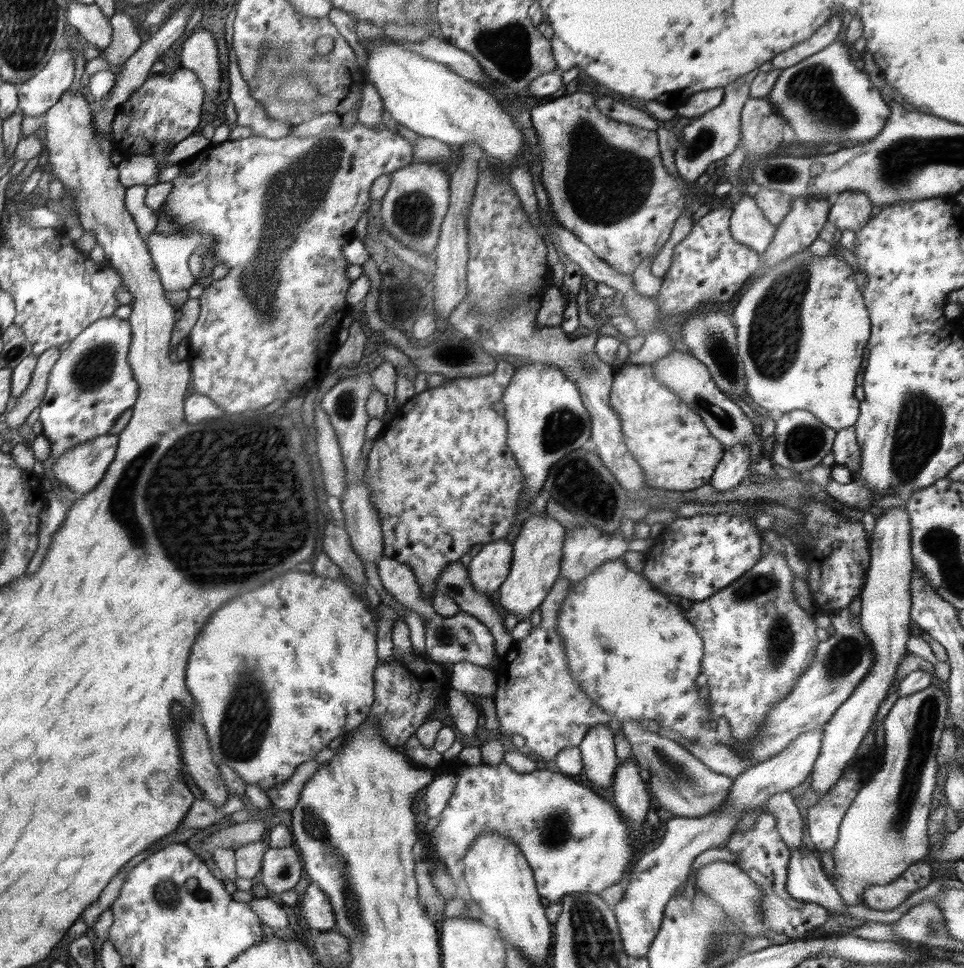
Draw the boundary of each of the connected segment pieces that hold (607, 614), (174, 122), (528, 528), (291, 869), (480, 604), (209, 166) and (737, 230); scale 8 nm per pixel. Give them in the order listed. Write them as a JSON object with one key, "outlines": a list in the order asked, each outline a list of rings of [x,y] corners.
{"outlines":[[[[620,558],[614,561],[606,561],[602,565],[596,567],[596,570],[592,570],[590,574],[582,578],[578,583],[572,583],[572,589],[567,592],[566,598],[560,605],[560,611],[558,611],[558,624],[556,626],[556,633],[562,637],[562,644],[564,644],[564,650],[566,650],[566,660],[568,660],[568,668],[570,668],[570,676],[576,684],[580,684],[580,688],[584,690],[584,694],[596,704],[596,706],[602,708],[606,714],[609,714],[614,720],[618,722],[624,722],[624,720],[634,720],[634,722],[647,723],[650,720],[658,722],[658,726],[663,729],[674,730],[678,732],[682,738],[690,740],[692,744],[702,744],[702,732],[706,728],[708,730],[713,729],[713,724],[708,724],[705,720],[705,702],[700,699],[700,687],[696,684],[696,678],[702,673],[702,658],[704,656],[704,643],[702,642],[702,636],[696,631],[688,618],[684,617],[682,613],[683,608],[678,603],[672,603],[668,600],[666,593],[654,586],[648,577],[643,573],[638,573],[628,568],[625,561]]],[[[182,66],[149,77],[118,108],[111,126],[112,143],[123,159],[150,156],[157,160],[168,148],[192,135],[200,124],[206,92],[196,72]]],[[[532,512],[528,520],[524,520],[519,529],[519,533],[512,543],[512,561],[510,561],[510,573],[504,579],[500,588],[498,588],[498,606],[500,610],[506,610],[508,614],[514,614],[521,623],[530,617],[530,614],[539,608],[544,602],[548,591],[554,585],[555,580],[558,579],[561,570],[561,560],[563,555],[564,537],[566,536],[566,529],[556,522],[548,512]]],[[[270,848],[263,854],[262,884],[277,895],[295,888],[302,878],[303,865],[294,848]]],[[[460,560],[452,561],[440,571],[434,587],[436,595],[444,594],[458,604],[460,611],[467,612],[480,620],[495,638],[495,652],[503,659],[515,642],[512,634],[504,629],[502,616],[494,600],[488,594],[476,592],[468,580],[468,572]]],[[[357,120],[350,126],[344,128],[338,125],[335,128],[322,130],[318,135],[308,137],[296,137],[288,135],[278,140],[264,138],[264,136],[250,135],[250,137],[241,140],[226,140],[224,142],[213,144],[200,153],[184,160],[180,165],[180,174],[172,180],[172,190],[164,203],[166,215],[178,226],[180,235],[190,235],[194,231],[214,235],[216,242],[210,246],[208,251],[211,256],[222,260],[222,264],[228,265],[230,272],[213,281],[210,286],[204,287],[200,299],[200,314],[196,324],[189,333],[189,358],[185,361],[191,371],[192,386],[194,393],[207,396],[216,403],[226,414],[240,414],[240,412],[250,412],[263,409],[274,400],[282,398],[292,398],[292,396],[311,396],[317,390],[319,376],[324,377],[333,366],[329,364],[329,358],[338,348],[336,336],[341,326],[349,316],[350,309],[346,302],[348,287],[352,280],[346,276],[348,262],[342,256],[342,245],[354,238],[354,225],[364,211],[368,212],[371,198],[370,187],[372,183],[384,174],[391,174],[392,171],[400,169],[414,162],[413,148],[410,142],[406,141],[400,133],[392,132],[384,123],[378,127],[368,127]]],[[[743,194],[739,203],[732,207],[730,215],[730,236],[762,255],[768,249],[774,238],[776,226],[772,226],[764,216],[762,209],[755,203],[755,199]]]]}

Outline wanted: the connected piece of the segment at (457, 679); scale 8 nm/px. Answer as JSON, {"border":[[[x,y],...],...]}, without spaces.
{"border":[[[464,661],[453,664],[451,674],[449,689],[468,696],[496,696],[498,682],[496,670]]]}

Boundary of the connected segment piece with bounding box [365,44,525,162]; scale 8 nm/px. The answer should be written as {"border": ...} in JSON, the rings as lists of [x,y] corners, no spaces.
{"border":[[[374,44],[366,51],[366,82],[374,84],[383,101],[383,108],[399,124],[452,147],[478,144],[484,155],[500,162],[510,162],[521,153],[525,142],[523,132],[514,125],[514,119],[488,90],[454,74],[448,66],[422,58],[420,54],[404,50],[396,44]]]}

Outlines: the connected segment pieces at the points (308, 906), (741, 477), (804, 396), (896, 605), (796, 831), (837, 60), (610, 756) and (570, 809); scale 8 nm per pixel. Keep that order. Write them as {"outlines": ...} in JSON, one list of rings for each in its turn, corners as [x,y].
{"outlines":[[[[312,882],[306,888],[299,905],[304,922],[314,933],[335,929],[336,918],[332,913],[330,902],[316,883]]],[[[734,444],[730,450],[724,451],[710,477],[709,486],[712,486],[715,492],[733,490],[750,476],[748,474],[750,464],[750,450],[744,448],[742,444]]],[[[809,249],[800,250],[798,254],[782,260],[780,264],[766,269],[764,275],[757,278],[744,294],[738,296],[730,306],[730,316],[736,326],[736,340],[738,340],[737,354],[743,364],[746,380],[747,394],[758,406],[765,408],[773,415],[791,412],[792,410],[806,410],[810,412],[823,426],[828,426],[838,433],[840,430],[855,426],[859,418],[860,402],[854,397],[856,388],[855,379],[862,366],[864,347],[868,344],[871,326],[870,314],[863,301],[863,294],[858,290],[852,267],[842,259],[830,252],[826,258],[816,258],[810,254]]],[[[905,506],[887,508],[876,517],[875,528],[870,540],[870,566],[866,571],[864,588],[860,592],[861,610],[859,614],[861,628],[870,639],[874,651],[874,666],[858,684],[853,694],[823,725],[824,736],[820,754],[812,770],[810,789],[820,793],[820,798],[828,793],[828,789],[836,784],[840,775],[846,770],[848,762],[858,752],[862,739],[866,737],[874,715],[896,675],[898,666],[906,657],[906,641],[910,634],[910,609],[912,609],[912,594],[910,594],[910,581],[912,581],[912,567],[914,567],[911,554],[910,518]]],[[[782,791],[768,797],[763,808],[776,818],[776,826],[780,839],[791,850],[804,848],[802,828],[804,820],[794,804],[794,798],[788,791]]],[[[840,41],[832,42],[824,50],[804,58],[802,62],[782,69],[766,99],[774,114],[784,118],[785,122],[792,126],[794,141],[808,142],[808,144],[840,142],[843,148],[863,146],[869,142],[868,140],[880,134],[891,114],[890,105],[884,101],[880,90],[872,84],[866,70],[860,70],[852,64],[846,44]]],[[[608,725],[590,727],[579,744],[586,778],[600,786],[610,788],[614,782],[614,772],[619,766],[615,752],[614,734]]],[[[504,761],[500,762],[499,765],[488,765],[488,764],[478,764],[474,766],[466,766],[457,764],[457,762],[452,762],[450,765],[450,772],[456,774],[456,779],[454,779],[454,789],[448,797],[448,803],[442,809],[440,817],[438,817],[438,825],[433,828],[433,830],[428,833],[429,845],[426,847],[427,852],[431,854],[431,858],[436,863],[446,863],[446,858],[448,856],[454,856],[456,860],[460,862],[465,858],[468,850],[471,850],[471,845],[479,838],[480,835],[497,833],[498,835],[505,836],[508,841],[511,841],[523,854],[526,863],[529,864],[530,869],[535,878],[535,883],[537,886],[538,895],[542,898],[548,899],[550,903],[561,903],[561,901],[573,893],[593,893],[600,895],[600,892],[609,886],[618,884],[623,881],[626,876],[629,864],[639,858],[642,851],[638,851],[633,844],[633,841],[629,838],[628,824],[626,824],[624,818],[620,816],[620,812],[616,809],[611,802],[604,800],[599,794],[596,794],[594,790],[583,785],[582,783],[570,778],[570,775],[565,775],[560,772],[551,772],[550,770],[536,769],[530,774],[518,774],[514,772],[512,768],[509,768],[508,764]]]]}

